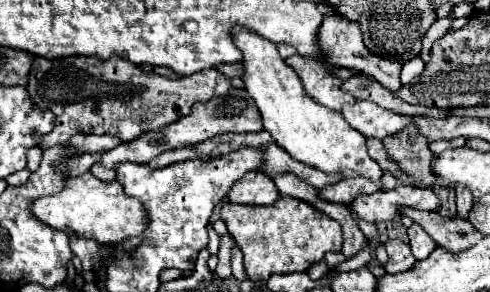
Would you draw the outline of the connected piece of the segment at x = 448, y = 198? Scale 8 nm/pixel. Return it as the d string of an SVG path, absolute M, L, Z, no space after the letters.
M435 184L433 188L441 198L441 210L437 210L437 212L445 218L455 218L455 190L451 186L443 186L443 184Z

